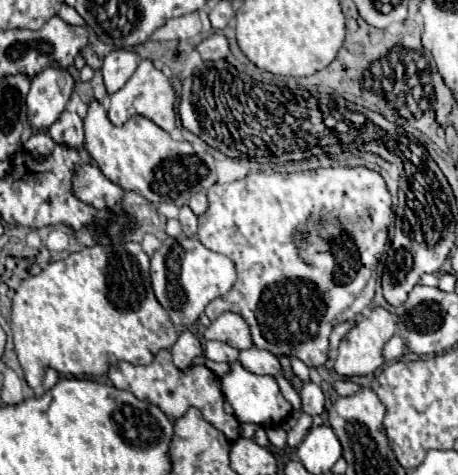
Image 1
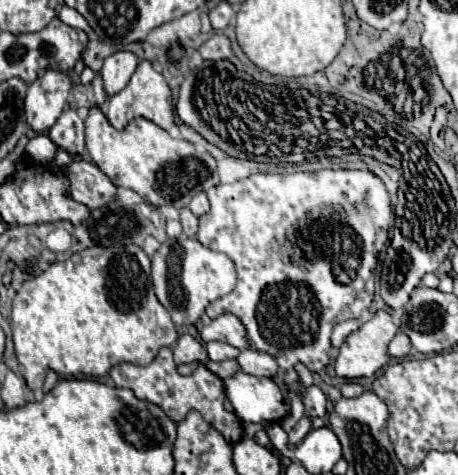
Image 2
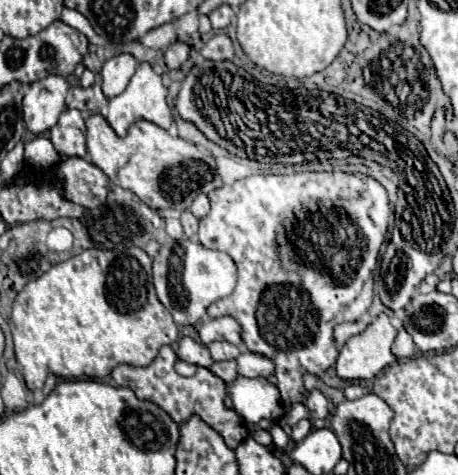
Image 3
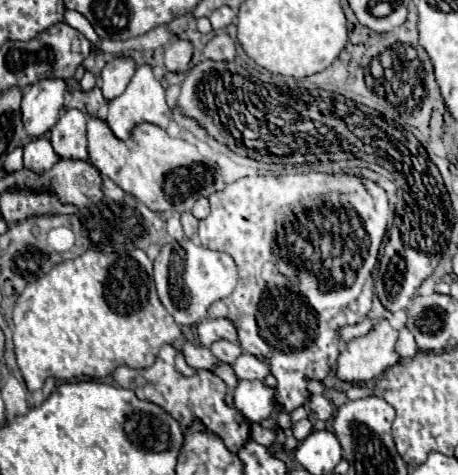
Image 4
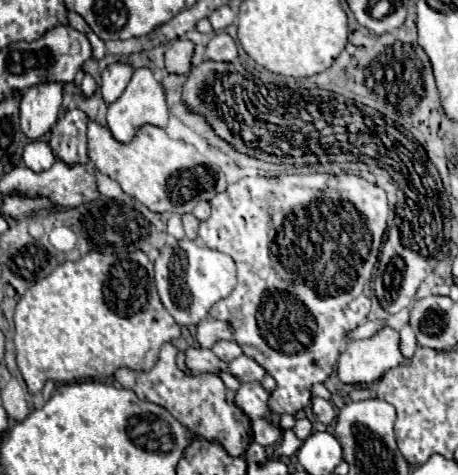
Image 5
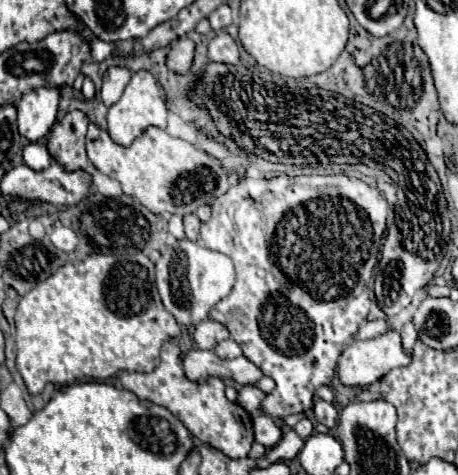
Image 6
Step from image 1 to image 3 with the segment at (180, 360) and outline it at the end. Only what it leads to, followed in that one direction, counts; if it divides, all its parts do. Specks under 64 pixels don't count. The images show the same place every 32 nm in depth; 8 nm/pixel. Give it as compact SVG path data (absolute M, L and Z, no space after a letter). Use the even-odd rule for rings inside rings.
M182 338L180 340L180 346L176 348L176 354L186 360L188 364L194 364L194 366L202 366L202 368L210 368L212 366L212 356L208 352L206 346L194 342L192 338Z

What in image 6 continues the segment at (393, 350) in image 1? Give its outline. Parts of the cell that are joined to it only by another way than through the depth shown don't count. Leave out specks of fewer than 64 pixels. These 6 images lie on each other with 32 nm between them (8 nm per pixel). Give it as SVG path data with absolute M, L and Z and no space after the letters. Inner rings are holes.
M406 322L404 324L404 328L402 328L402 342L404 342L404 350L408 350L408 352L412 352L412 346L414 346L414 342L418 340L418 336L416 336L416 328L414 328L414 324L412 322Z

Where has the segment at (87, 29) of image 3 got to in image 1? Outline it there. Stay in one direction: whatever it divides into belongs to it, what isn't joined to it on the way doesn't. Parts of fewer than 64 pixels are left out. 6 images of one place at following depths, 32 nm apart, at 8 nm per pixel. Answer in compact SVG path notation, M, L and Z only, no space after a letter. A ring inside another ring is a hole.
M62 4L62 8L60 8L60 12L58 12L58 16L64 20L64 22L68 22L68 24L72 24L72 26L86 26L86 22L82 20L82 16L74 10L74 8L70 8L68 4Z

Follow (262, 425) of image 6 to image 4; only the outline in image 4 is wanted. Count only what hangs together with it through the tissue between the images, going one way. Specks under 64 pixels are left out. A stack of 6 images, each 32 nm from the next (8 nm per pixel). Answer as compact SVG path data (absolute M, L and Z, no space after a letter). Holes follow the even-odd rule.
M254 422L252 424L252 440L256 440L258 444L270 448L276 442L276 430L264 428L260 422Z

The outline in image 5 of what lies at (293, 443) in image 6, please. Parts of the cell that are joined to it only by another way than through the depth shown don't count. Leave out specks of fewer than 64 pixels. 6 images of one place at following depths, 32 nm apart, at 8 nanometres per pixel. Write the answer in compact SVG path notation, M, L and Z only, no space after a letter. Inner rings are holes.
M292 429L284 430L280 446L274 448L272 458L282 458L282 456L290 458L290 456L294 456L300 450L300 444L302 444L302 440L292 432Z

